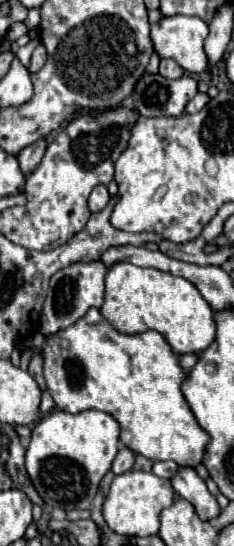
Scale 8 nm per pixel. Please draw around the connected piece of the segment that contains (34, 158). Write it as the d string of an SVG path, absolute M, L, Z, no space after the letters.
M41 139L41 141L35 141L33 145L29 145L27 149L23 149L19 155L17 155L17 161L19 161L19 167L23 171L23 175L29 175L37 169L43 153L47 149L47 141Z

